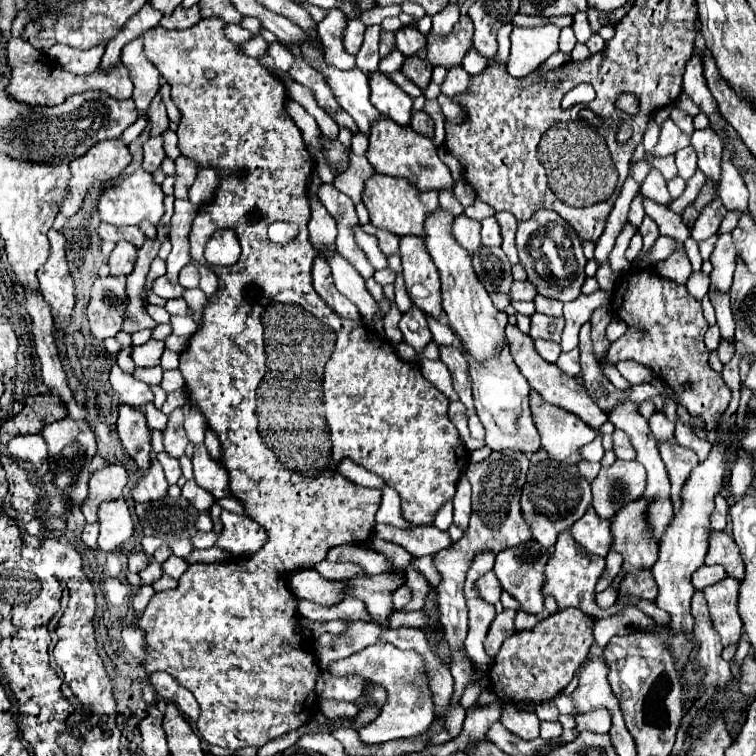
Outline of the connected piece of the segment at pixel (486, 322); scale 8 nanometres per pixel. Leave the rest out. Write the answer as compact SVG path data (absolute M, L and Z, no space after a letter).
M436 209L432 211L426 221L424 221L424 243L428 253L434 259L434 265L440 271L440 283L442 283L442 309L448 315L448 325L450 329L460 337L462 345L468 349L468 353L476 359L488 359L492 355L500 355L502 347L500 341L504 339L504 327L506 327L506 313L498 311L484 285L478 281L474 267L472 267L472 257L470 253L454 239L452 235L452 223L454 217L444 211Z

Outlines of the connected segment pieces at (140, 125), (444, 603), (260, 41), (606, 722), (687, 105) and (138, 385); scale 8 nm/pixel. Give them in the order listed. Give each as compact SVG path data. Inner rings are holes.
M142 115L142 117L138 117L138 121L136 121L130 129L126 129L126 131L124 131L122 141L124 141L124 143L132 143L132 141L142 133L142 129L144 129L144 127L146 127L146 117Z
M492 451L482 463L470 463L466 469L466 477L472 483L472 517L470 517L468 533L458 543L454 543L448 551L440 551L436 555L436 567L442 575L442 581L438 585L440 621L446 629L446 639L450 647L454 647L456 641L466 639L468 607L462 591L458 589L462 589L464 585L466 571L470 567L474 553L484 549L492 549L494 553L498 553L504 547L514 547L532 539L530 525L522 517L522 509L520 509L520 491L526 481L528 465L530 461L522 451Z
M258 35L258 37L250 39L248 43L244 43L244 45L242 45L242 51L244 51L246 55L252 55L252 57L262 57L262 55L266 55L266 51L268 51L268 41L266 41L262 35Z
M594 709L586 715L576 717L576 721L578 721L578 731L590 729L596 733L608 733L612 727L612 719L610 719L610 713L606 709Z
M684 93L678 97L678 101L676 101L676 107L680 107L682 111L686 111L690 117L696 117L696 115L700 113L700 109L696 107L696 103L694 103L694 101L692 101L688 95L684 95Z
M116 363L110 369L110 385L120 395L122 403L136 407L136 409L142 409L144 403L154 399L150 387L144 381L138 381L130 373L124 373Z

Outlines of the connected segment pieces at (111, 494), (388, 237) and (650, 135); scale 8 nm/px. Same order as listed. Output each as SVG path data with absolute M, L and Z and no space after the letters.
M106 465L104 469L92 473L88 483L90 485L88 497L82 503L82 513L88 523L94 523L98 519L96 513L102 501L112 501L122 495L126 481L128 481L128 475L122 465Z
M371 223L362 225L362 230L366 233L374 235L378 239L378 247L384 255L392 255L392 253L398 253L398 243L400 243L400 237L398 235L392 235L390 231L384 231L384 229L378 229Z
M650 117L648 125L646 125L646 131L644 131L644 137L642 137L642 145L644 145L644 151L650 151L656 143L660 135L660 125L654 121L654 117Z

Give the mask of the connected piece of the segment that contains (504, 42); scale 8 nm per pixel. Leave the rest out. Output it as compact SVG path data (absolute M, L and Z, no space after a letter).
M506 23L500 31L498 31L498 53L496 53L496 57L500 59L500 61L508 61L508 49L510 49L510 31L512 31L512 23Z

